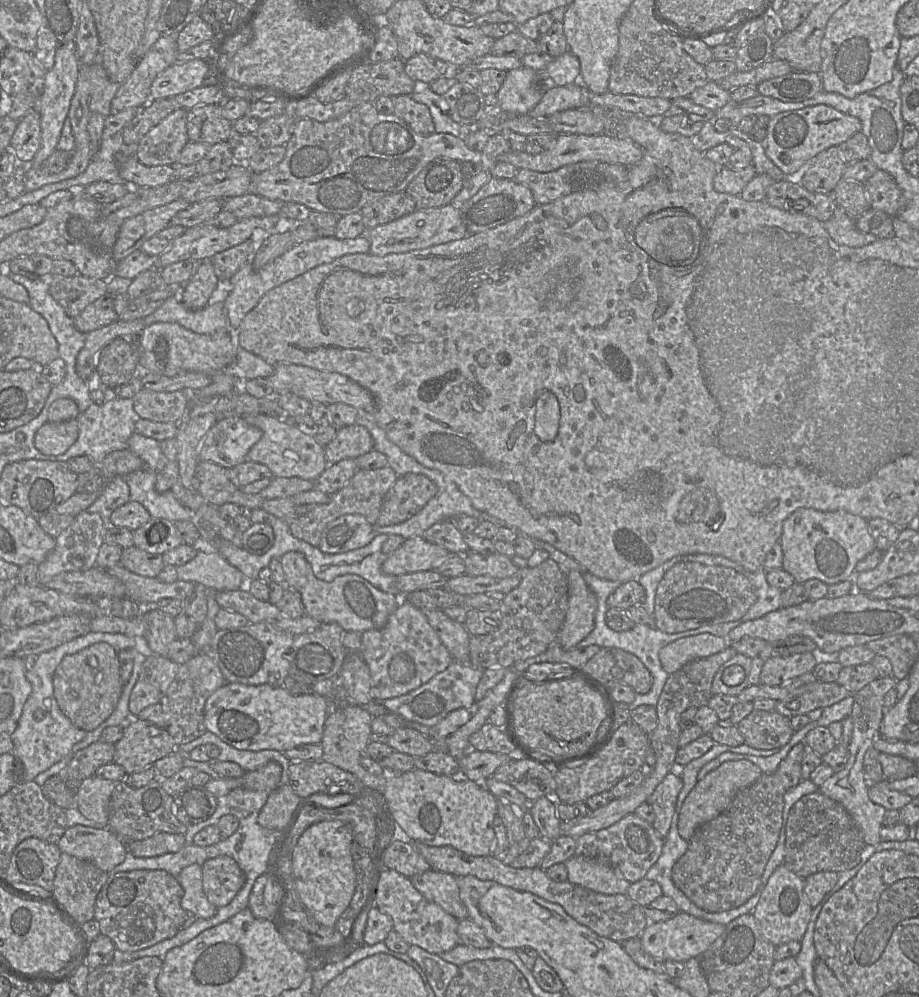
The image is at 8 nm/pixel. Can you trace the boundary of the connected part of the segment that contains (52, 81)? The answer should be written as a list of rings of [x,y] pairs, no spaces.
[[[75,41],[60,44],[55,55],[55,62],[51,69],[46,71],[42,93],[37,102],[37,110],[41,117],[42,140],[40,147],[31,163],[27,165],[25,192],[30,192],[50,183],[60,182],[56,173],[43,173],[41,164],[57,149],[65,119],[68,117],[71,99],[74,95],[79,77],[80,63]]]

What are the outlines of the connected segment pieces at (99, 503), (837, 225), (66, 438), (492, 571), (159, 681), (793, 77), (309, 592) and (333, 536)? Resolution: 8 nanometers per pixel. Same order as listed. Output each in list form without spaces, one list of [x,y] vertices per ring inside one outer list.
[[[116,476],[103,486],[100,490],[99,497],[87,511],[98,513],[104,523],[110,526],[111,514],[128,501],[130,501],[129,487],[123,477]]]
[[[838,207],[831,218],[823,222],[823,226],[840,245],[862,247],[878,240],[875,235],[860,231],[855,225],[855,219]]]
[[[77,419],[42,425],[36,432],[34,444],[45,455],[57,456],[65,453],[79,436]]]
[[[468,552],[464,556],[465,574],[470,576],[489,575],[496,578],[506,578],[518,571],[513,560],[498,552],[480,554]]]
[[[152,653],[147,655],[130,694],[131,717],[137,717],[146,707],[158,703],[165,696],[179,666],[165,656]]]
[[[793,70],[786,75],[763,81],[757,89],[764,96],[784,102],[800,102],[822,91],[822,78],[817,72]]]
[[[287,552],[279,561],[285,575],[285,586],[299,595],[305,614],[321,624],[336,623],[344,631],[362,634],[367,630],[383,628],[399,605],[399,596],[379,590],[358,575],[345,574],[331,582],[319,580],[300,552]]]
[[[347,514],[330,522],[321,535],[319,549],[327,554],[341,554],[368,545],[376,535],[376,527],[372,526],[360,514]]]

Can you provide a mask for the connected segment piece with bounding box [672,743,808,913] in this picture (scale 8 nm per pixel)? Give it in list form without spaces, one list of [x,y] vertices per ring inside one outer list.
[[[804,743],[794,745],[773,773],[762,774],[755,783],[738,792],[725,810],[699,827],[688,841],[687,851],[672,868],[672,880],[698,908],[711,913],[724,912],[742,906],[755,895],[767,862],[778,843],[784,795],[802,780],[801,765],[807,750]]]

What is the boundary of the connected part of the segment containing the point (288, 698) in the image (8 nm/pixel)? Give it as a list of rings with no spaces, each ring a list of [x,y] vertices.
[[[226,683],[207,699],[204,709],[204,723],[207,731],[214,733],[222,741],[236,749],[247,751],[276,750],[283,753],[303,744],[320,744],[327,715],[328,700],[314,692],[293,695],[283,686]]]

